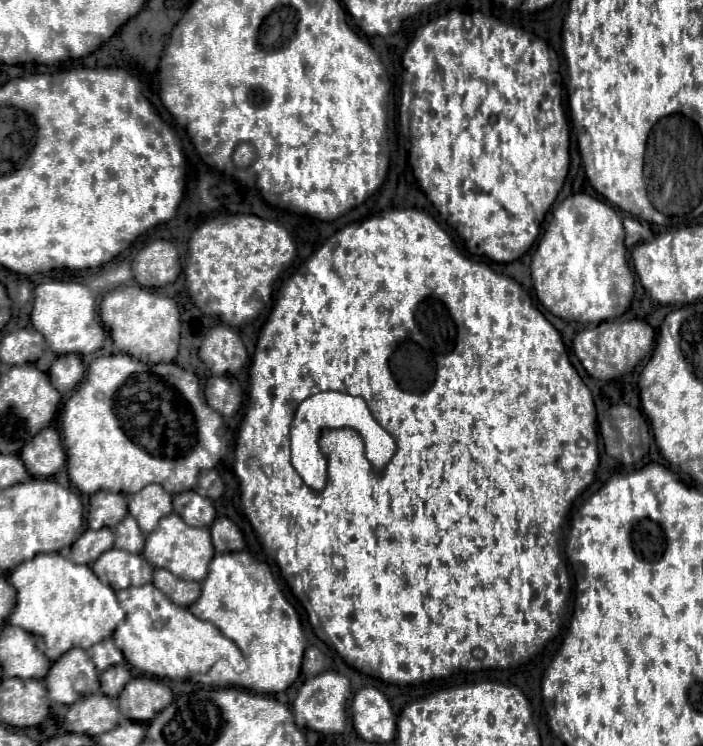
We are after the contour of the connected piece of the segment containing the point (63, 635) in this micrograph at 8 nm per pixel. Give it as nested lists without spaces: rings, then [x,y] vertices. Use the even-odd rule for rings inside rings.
[[[36,554],[32,560],[22,562],[8,576],[10,584],[16,588],[16,608],[10,614],[8,624],[26,628],[52,644],[46,648],[50,660],[58,660],[62,652],[78,646],[88,650],[98,640],[112,636],[114,628],[122,622],[122,606],[114,590],[102,584],[90,566],[74,564],[60,554]]]

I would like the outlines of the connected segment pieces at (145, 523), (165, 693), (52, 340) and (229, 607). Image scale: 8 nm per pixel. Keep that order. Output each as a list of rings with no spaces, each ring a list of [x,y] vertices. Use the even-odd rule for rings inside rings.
[[[148,484],[128,498],[128,512],[138,520],[140,530],[148,534],[158,526],[160,518],[172,512],[172,494],[160,484]]]
[[[138,676],[118,696],[120,712],[136,722],[152,720],[160,710],[164,710],[173,701],[172,690],[158,678]]]
[[[50,280],[34,288],[34,308],[32,326],[46,336],[46,342],[54,354],[92,354],[104,344],[104,326],[94,310],[94,294],[88,286],[80,282],[60,282]]]
[[[242,550],[216,554],[210,562],[206,580],[202,582],[202,594],[194,604],[188,606],[188,610],[194,616],[212,622],[226,638],[234,640],[248,664],[248,668],[238,674],[228,662],[218,662],[206,674],[194,674],[194,682],[214,688],[238,686],[266,694],[284,692],[299,677],[307,647],[302,624],[270,566],[256,560],[250,552]]]

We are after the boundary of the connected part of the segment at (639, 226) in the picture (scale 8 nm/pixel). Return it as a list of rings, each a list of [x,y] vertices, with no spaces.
[[[627,215],[622,222],[625,231],[624,244],[627,248],[632,248],[634,244],[652,235],[651,227],[646,221],[636,220],[635,217]]]

